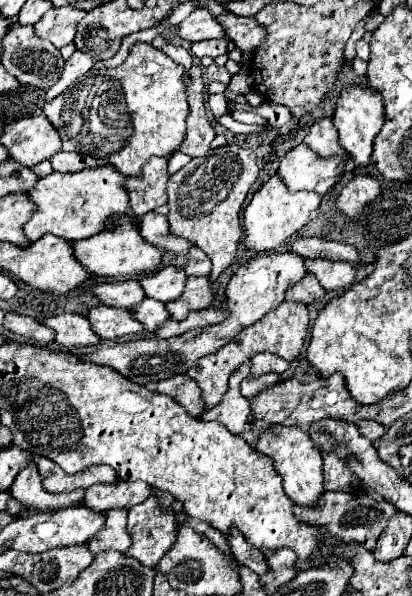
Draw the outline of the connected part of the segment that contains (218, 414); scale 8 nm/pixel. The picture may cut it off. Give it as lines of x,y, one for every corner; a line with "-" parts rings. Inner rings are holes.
247,360
245,364
241,364
229,378
229,390
225,394
225,398
211,410
203,412
203,420
215,420
215,422
221,422
223,426
229,428
229,432
233,434
241,434
243,432
243,426
247,424
249,420
249,400
241,396
239,392
239,382
249,374
249,366
251,362

